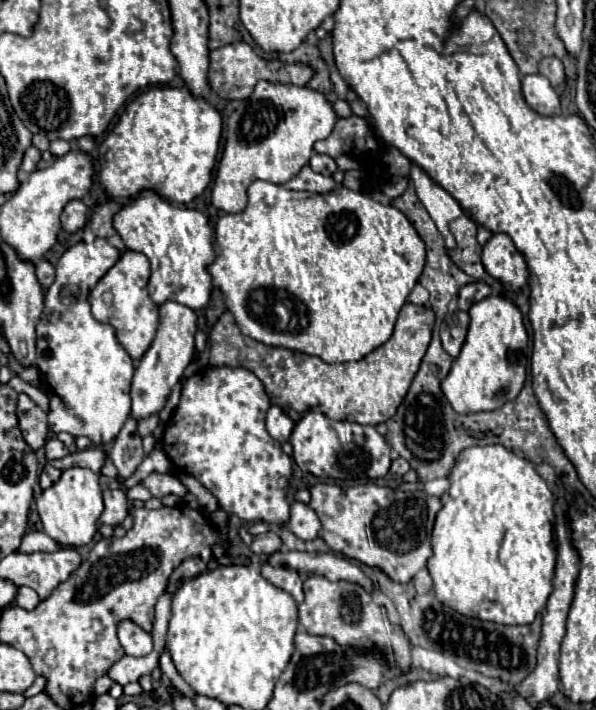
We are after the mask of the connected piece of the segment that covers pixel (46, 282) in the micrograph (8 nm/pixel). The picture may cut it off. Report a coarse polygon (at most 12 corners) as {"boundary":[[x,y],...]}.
{"boundary":[[46,260],[36,262],[36,276],[46,292],[54,282],[54,266]]}

